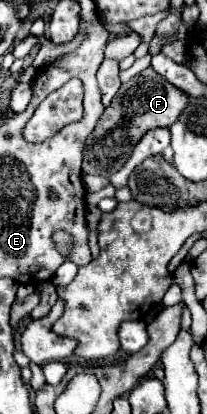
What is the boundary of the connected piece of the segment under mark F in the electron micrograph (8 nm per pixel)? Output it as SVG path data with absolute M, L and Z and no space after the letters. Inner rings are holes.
M152 67L144 69L144 75L136 75L134 79L120 87L110 107L106 107L96 129L88 137L82 169L90 175L102 177L114 175L126 163L126 157L130 157L134 145L142 139L142 133L156 127L170 127L180 117L182 109L186 109L186 105L188 105L186 93L168 83Z

